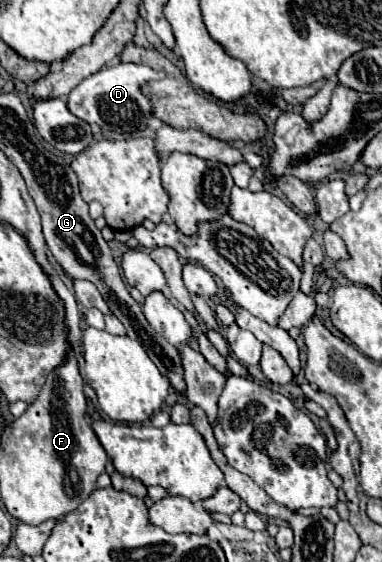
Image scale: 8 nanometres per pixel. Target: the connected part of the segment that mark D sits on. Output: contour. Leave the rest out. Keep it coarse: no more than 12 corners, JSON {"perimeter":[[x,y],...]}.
{"perimeter":[[117,63],[69,93],[75,117],[135,133],[153,115],[141,85],[161,79]]}

